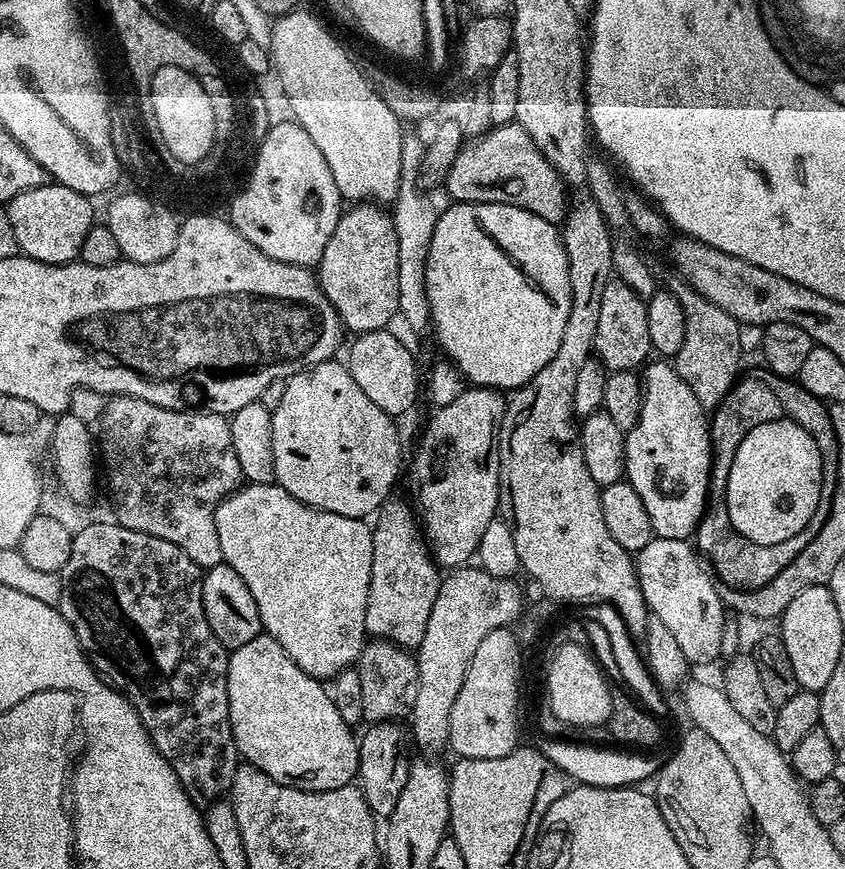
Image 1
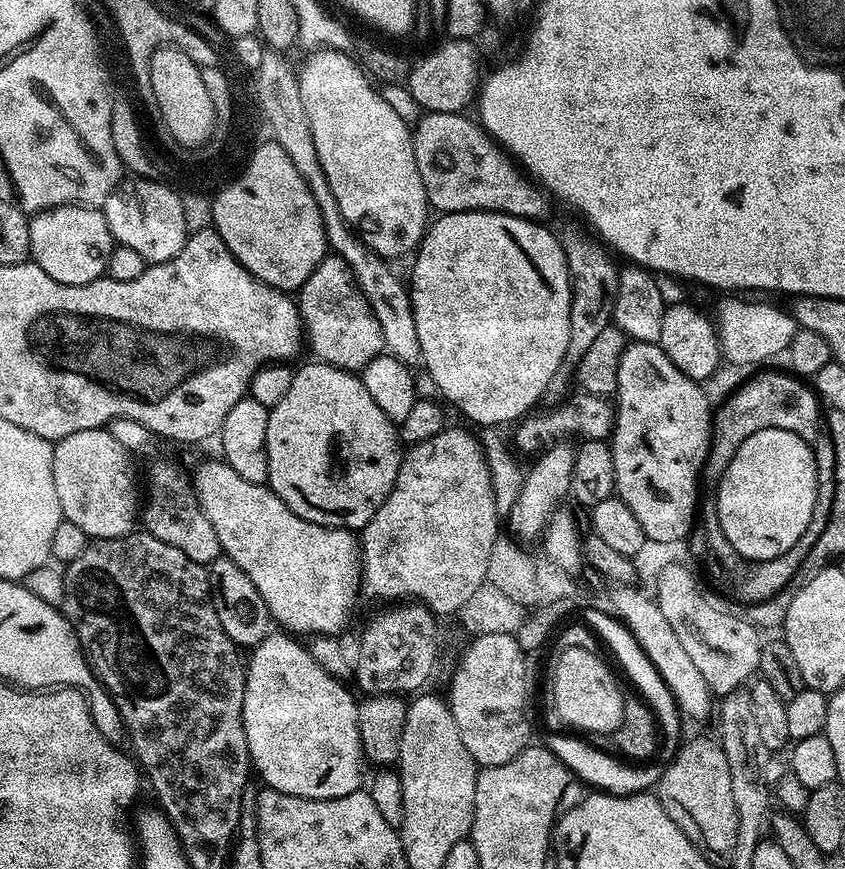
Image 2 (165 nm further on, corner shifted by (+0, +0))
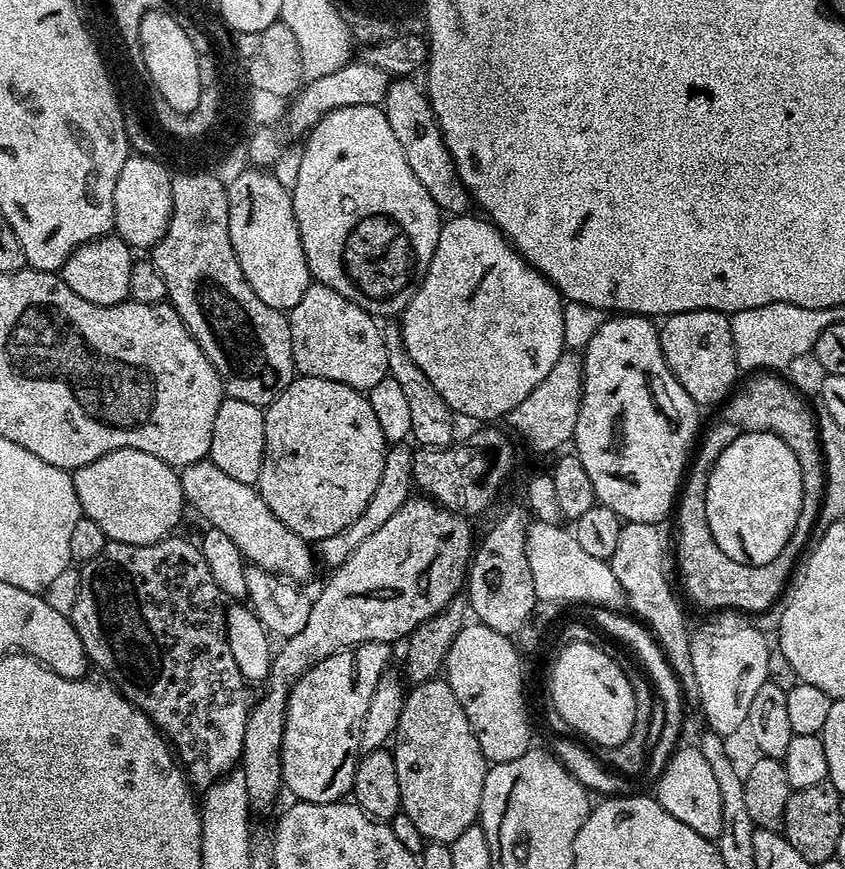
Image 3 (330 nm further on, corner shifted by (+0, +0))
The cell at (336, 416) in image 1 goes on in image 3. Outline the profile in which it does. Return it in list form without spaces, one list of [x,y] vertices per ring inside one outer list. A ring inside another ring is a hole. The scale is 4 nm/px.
[[[297,375],[290,386],[264,408],[264,425],[266,442],[258,491],[266,506],[270,506],[294,534],[309,542],[319,542],[330,538],[330,534],[338,534],[338,530],[346,530],[346,526],[366,510],[366,502],[370,502],[378,478],[382,478],[386,441],[367,395],[342,382]]]

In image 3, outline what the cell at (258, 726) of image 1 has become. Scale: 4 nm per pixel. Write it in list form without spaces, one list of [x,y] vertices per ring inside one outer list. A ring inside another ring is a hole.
[[[358,644],[330,658],[322,658],[310,669],[296,677],[296,685],[288,695],[286,706],[286,726],[282,734],[282,754],[280,765],[284,775],[282,784],[293,792],[297,801],[305,804],[335,804],[343,801],[351,793],[356,765],[362,755],[360,750],[360,729],[364,726],[366,706],[378,686],[378,678],[389,667],[387,644]]]

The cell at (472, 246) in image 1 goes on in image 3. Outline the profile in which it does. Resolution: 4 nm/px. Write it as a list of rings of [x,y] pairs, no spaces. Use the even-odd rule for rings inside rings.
[[[456,214],[441,223],[438,246],[432,255],[430,266],[426,270],[423,280],[419,281],[418,287],[413,291],[411,302],[402,313],[402,331],[404,345],[410,358],[417,364],[419,370],[422,370],[422,374],[426,374],[426,377],[430,378],[431,385],[438,390],[439,394],[442,394],[453,413],[460,415],[461,412],[462,415],[469,416],[472,420],[480,420],[476,422],[492,422],[495,421],[492,420],[495,416],[507,417],[508,413],[514,410],[514,406],[518,406],[522,402],[522,398],[526,398],[526,394],[530,394],[534,390],[534,386],[538,386],[538,382],[542,382],[542,378],[546,378],[546,374],[550,374],[554,362],[558,362],[560,355],[566,351],[563,338],[565,301],[556,289],[556,285],[546,279],[537,268],[533,268],[513,248],[512,241],[495,224],[487,219],[479,220],[478,217],[472,215]]]

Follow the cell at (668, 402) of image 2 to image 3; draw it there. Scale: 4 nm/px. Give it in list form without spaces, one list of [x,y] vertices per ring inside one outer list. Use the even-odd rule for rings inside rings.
[[[616,314],[608,318],[598,332],[594,334],[588,345],[582,349],[582,359],[584,361],[584,397],[578,410],[578,422],[576,423],[576,435],[574,437],[574,455],[586,466],[586,474],[590,474],[590,482],[594,482],[596,499],[601,504],[605,504],[610,510],[614,510],[620,515],[621,521],[634,524],[654,524],[659,525],[660,520],[664,520],[673,515],[674,505],[678,499],[678,493],[682,487],[682,481],[686,475],[686,465],[690,460],[690,453],[694,448],[696,436],[696,423],[700,416],[698,406],[682,390],[680,383],[674,378],[674,374],[666,366],[666,358],[662,354],[660,345],[660,333],[657,325],[649,317],[634,316],[631,314]]]

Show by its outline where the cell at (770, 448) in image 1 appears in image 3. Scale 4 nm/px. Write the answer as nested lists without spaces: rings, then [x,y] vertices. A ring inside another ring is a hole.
[[[741,431],[734,442],[719,449],[706,486],[706,518],[722,554],[730,554],[739,564],[774,562],[790,542],[800,517],[803,477],[794,451],[772,433]]]

